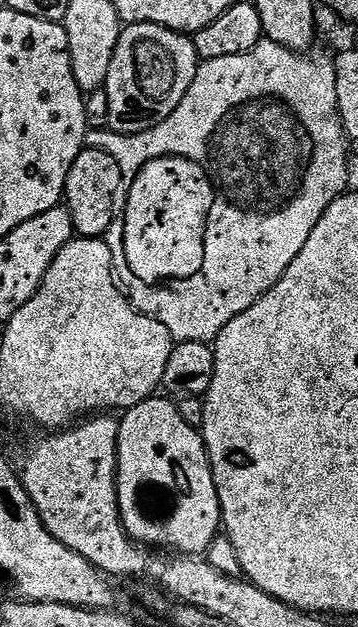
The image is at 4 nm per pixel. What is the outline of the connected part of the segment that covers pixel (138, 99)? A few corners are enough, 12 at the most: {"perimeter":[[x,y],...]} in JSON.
{"perimeter":[[127,24],[109,62],[107,128],[165,122],[200,63],[190,35]]}

